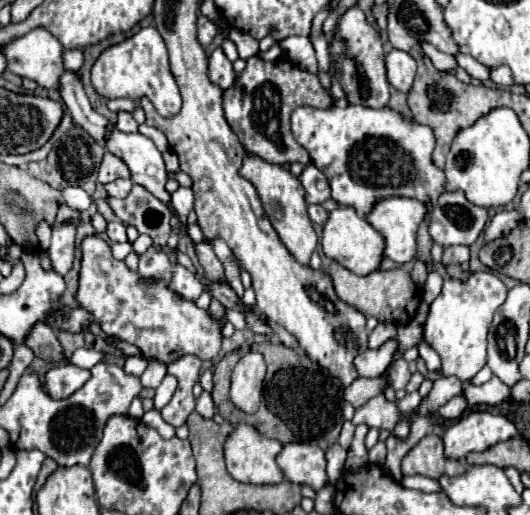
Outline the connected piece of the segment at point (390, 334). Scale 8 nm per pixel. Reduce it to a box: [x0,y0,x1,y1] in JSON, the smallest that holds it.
[368,323,396,349]

